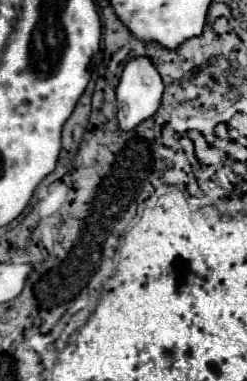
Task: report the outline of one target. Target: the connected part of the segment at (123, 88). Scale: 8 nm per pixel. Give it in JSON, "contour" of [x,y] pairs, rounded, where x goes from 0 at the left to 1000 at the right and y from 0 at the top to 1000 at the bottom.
{"contour":[[[599,152],[526,157],[470,226],[470,310],[486,341],[534,341],[607,310],[656,262],[664,220],[640,184]]]}

